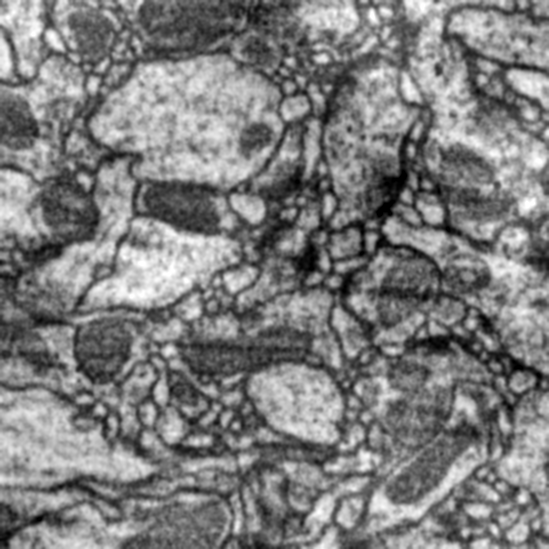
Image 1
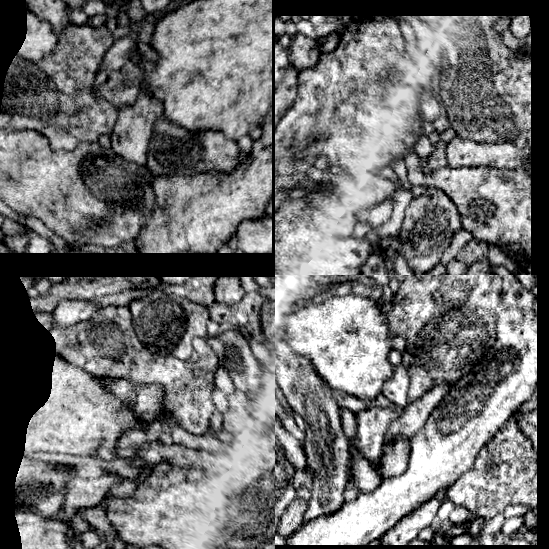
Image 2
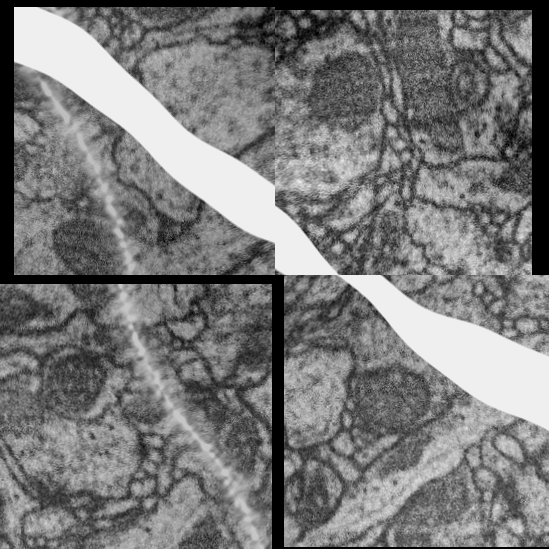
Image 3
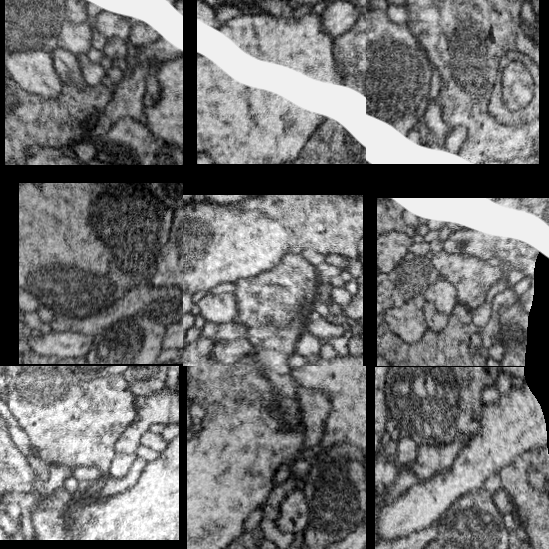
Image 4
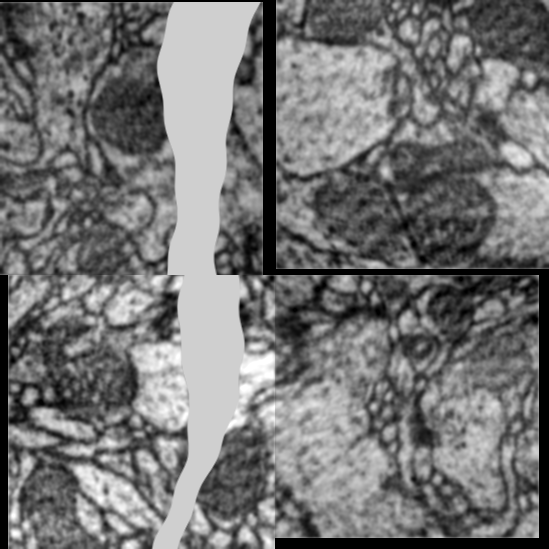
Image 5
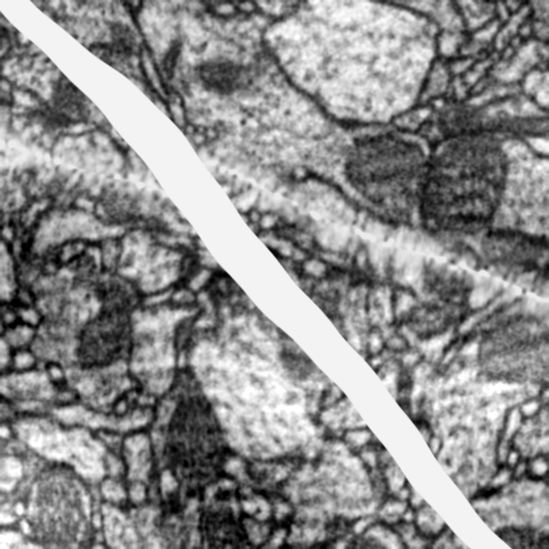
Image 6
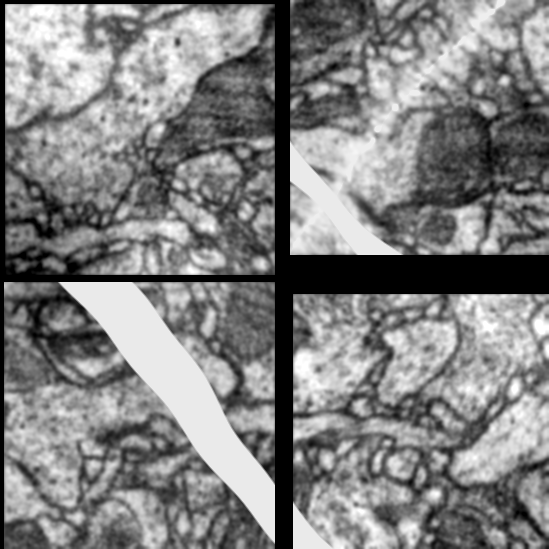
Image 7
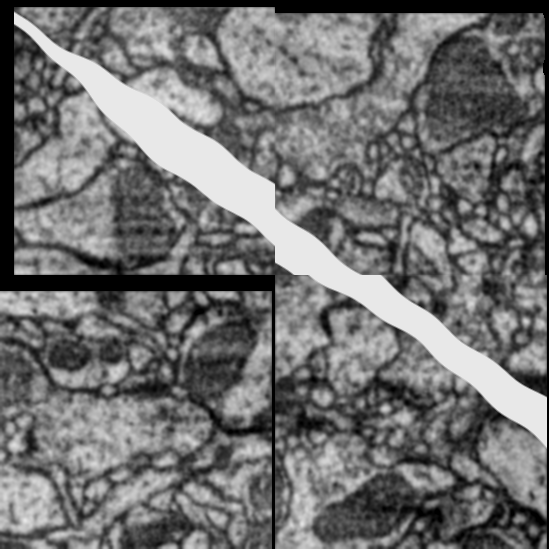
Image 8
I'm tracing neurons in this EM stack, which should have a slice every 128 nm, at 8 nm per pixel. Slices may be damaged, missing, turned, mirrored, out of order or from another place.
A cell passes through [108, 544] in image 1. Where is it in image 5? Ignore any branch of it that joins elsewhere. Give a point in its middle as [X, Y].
[313, 416]

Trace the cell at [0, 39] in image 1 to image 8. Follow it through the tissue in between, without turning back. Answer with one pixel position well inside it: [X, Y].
[84, 143]

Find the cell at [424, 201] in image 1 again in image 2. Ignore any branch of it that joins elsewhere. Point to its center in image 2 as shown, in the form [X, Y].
[459, 153]

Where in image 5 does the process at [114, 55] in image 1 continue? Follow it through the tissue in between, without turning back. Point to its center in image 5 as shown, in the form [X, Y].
[434, 45]

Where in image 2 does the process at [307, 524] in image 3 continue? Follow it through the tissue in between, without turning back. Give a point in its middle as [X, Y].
[397, 457]

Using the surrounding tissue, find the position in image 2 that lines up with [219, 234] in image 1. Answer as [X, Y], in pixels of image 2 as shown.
[232, 184]

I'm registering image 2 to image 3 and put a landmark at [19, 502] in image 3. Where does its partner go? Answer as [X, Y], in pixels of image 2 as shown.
[107, 425]

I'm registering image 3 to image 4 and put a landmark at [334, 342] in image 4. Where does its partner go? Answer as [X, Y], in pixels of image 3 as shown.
[313, 330]

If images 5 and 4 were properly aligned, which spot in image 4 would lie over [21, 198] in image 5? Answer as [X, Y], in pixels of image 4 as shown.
[520, 203]

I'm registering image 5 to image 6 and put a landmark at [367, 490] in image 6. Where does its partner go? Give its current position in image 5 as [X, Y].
[392, 492]

